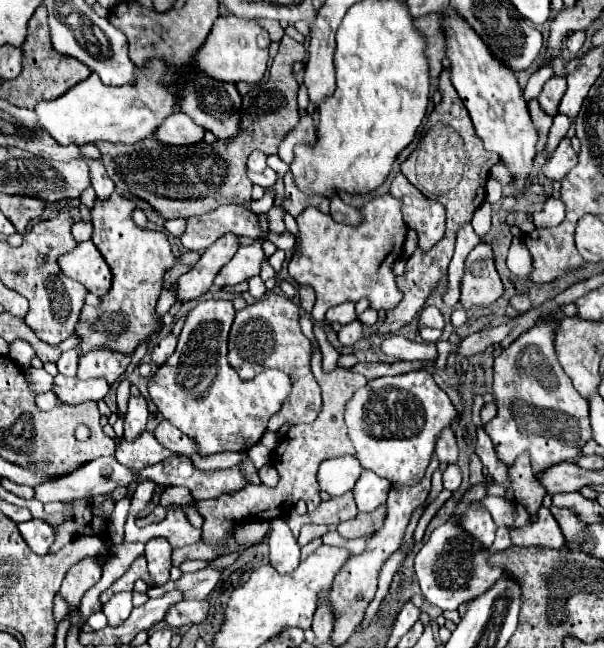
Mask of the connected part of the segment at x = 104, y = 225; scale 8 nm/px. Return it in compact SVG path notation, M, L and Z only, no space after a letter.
M114 191L108 199L94 199L90 209L92 213L92 243L102 253L104 261L112 271L112 287L100 297L100 307L84 305L80 311L80 323L76 325L74 335L82 341L78 347L78 355L86 355L96 347L108 347L110 351L120 351L124 355L132 355L138 345L152 339L162 331L162 319L156 315L156 301L162 291L164 271L170 269L176 261L194 265L200 253L184 253L182 257L174 257L170 243L164 233L140 229L130 213L136 203L118 191Z

